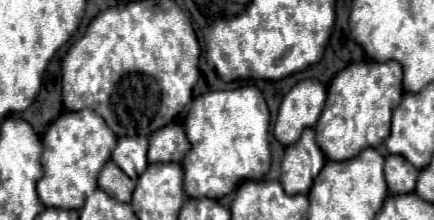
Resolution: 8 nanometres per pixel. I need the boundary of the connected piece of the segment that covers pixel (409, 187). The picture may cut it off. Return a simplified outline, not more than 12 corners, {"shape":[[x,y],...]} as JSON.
{"shape":[[388,154],[384,172],[390,194],[414,192],[418,170]]}

